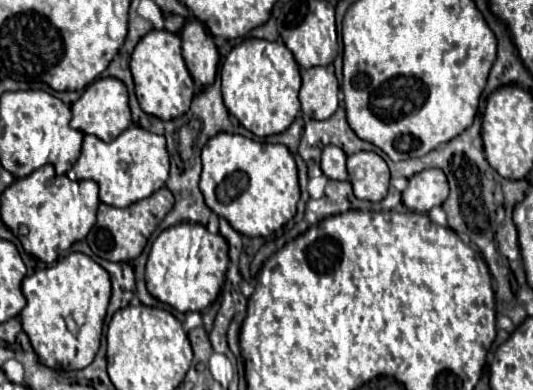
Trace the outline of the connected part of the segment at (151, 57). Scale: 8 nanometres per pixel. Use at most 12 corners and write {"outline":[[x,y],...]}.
{"outline":[[153,29],[131,55],[141,109],[163,121],[197,93],[181,37]]}

